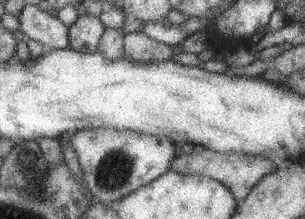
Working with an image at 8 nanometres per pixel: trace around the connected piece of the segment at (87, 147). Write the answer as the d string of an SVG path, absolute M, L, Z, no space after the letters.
M109 128L80 129L70 134L70 142L82 169L84 187L94 201L120 201L123 196L151 183L170 169L175 144L165 136L150 136L133 130Z

